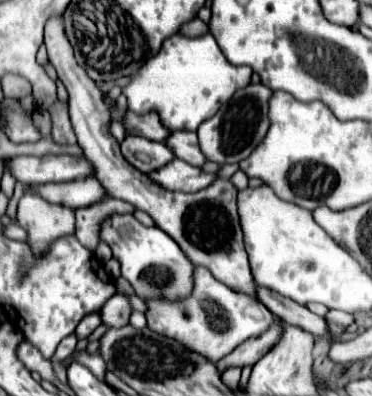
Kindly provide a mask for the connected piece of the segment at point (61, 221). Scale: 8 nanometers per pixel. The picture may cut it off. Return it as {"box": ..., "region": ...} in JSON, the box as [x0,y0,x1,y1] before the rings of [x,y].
{"box":[16,193,74,257],"region":[[[24,193],[18,203],[16,219],[28,233],[26,245],[32,249],[34,257],[44,257],[56,239],[74,235],[74,209],[50,205],[48,201],[28,193]]]}

